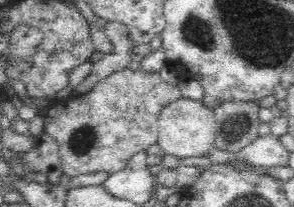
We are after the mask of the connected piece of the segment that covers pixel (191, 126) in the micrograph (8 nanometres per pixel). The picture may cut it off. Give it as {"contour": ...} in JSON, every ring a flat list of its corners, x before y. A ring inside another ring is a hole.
{"contour":[[181,97,170,102,159,112,157,124,157,144,164,154,171,154,177,158,191,158,191,156,207,156,214,147,217,123,212,107,208,107,199,100]]}

